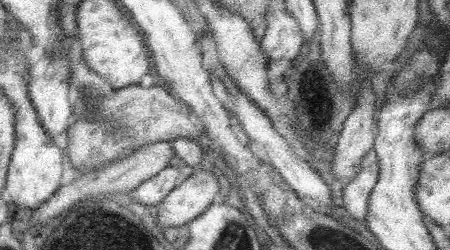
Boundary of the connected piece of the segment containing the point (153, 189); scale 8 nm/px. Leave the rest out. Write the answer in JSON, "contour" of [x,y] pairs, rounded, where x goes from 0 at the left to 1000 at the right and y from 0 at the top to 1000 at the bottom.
{"contour":[[[369,664],[340,708],[311,732],[307,752],[289,768],[289,792],[298,792],[298,808],[307,808],[307,820],[316,828],[318,820],[349,824],[373,780],[373,768],[396,740],[400,720],[398,676]]]}

